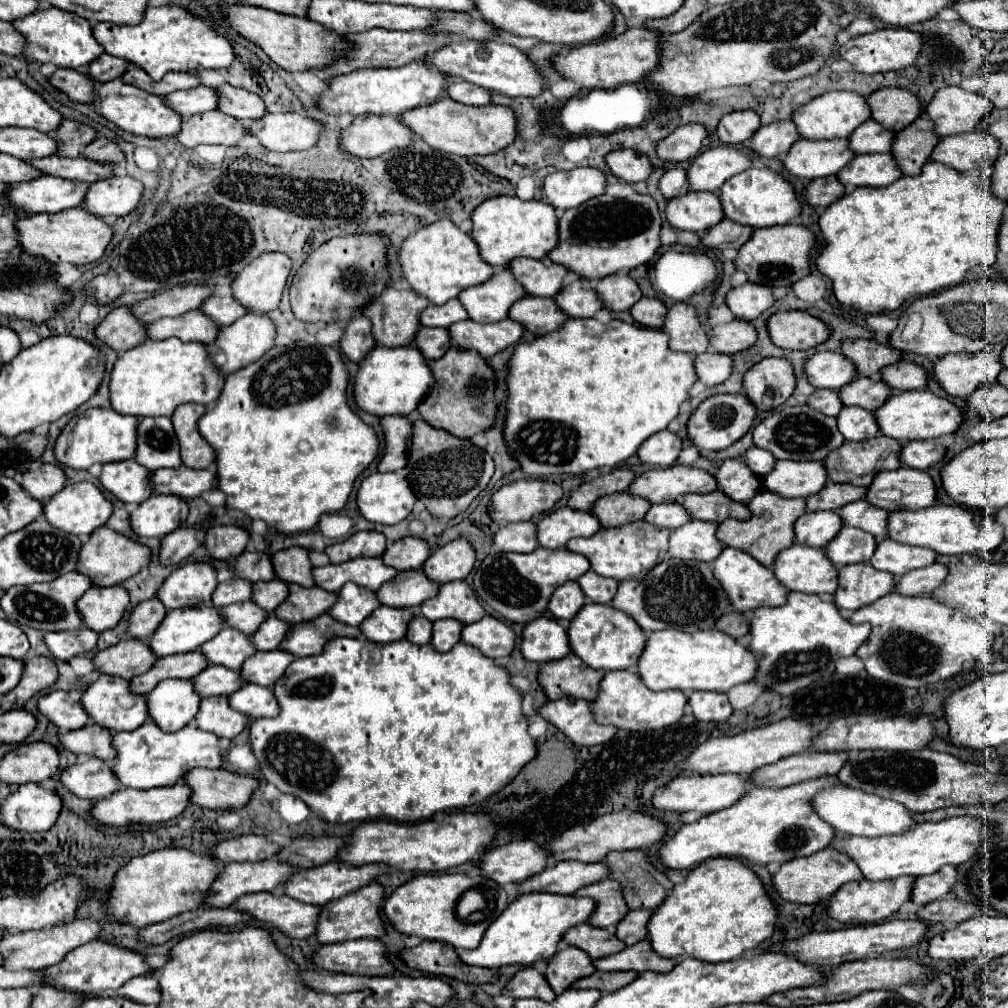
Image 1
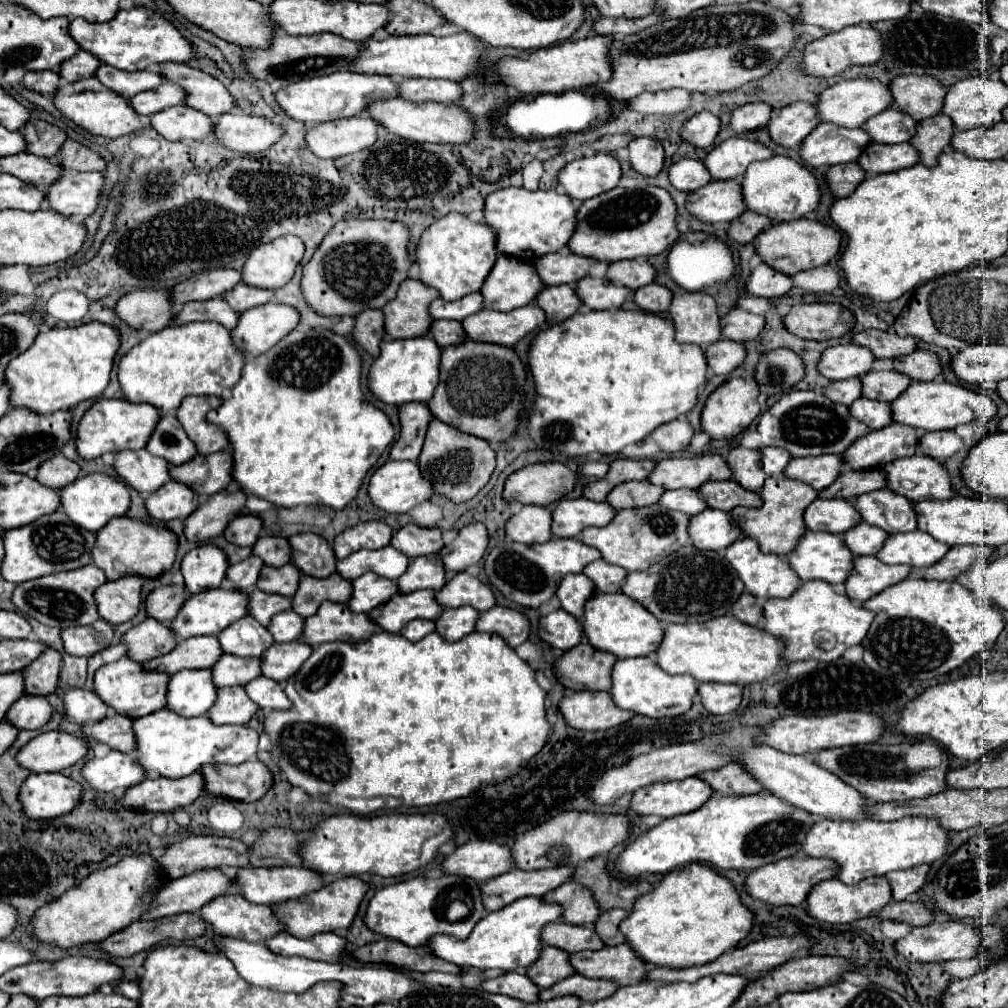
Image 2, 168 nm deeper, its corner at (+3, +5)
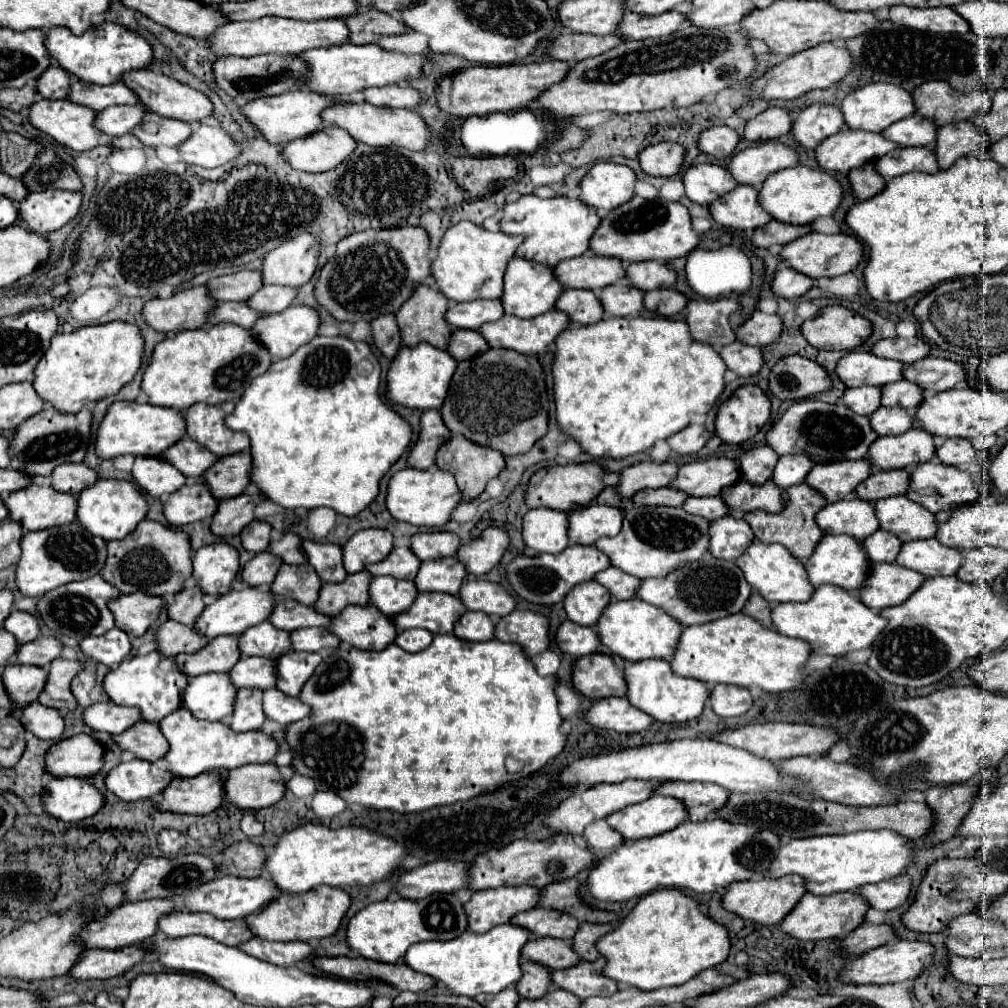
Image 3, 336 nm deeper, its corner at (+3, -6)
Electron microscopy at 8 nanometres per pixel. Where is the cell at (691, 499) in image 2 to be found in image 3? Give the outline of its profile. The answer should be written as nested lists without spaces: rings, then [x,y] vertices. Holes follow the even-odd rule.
[[[715,496],[715,498],[689,498],[683,508],[691,514],[697,514],[697,516],[703,516],[707,520],[717,520],[725,514],[729,514],[729,508],[725,506],[725,502]]]

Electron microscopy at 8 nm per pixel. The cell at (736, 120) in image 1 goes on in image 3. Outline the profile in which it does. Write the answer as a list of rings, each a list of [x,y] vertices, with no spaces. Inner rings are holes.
[[[769,106],[757,118],[747,122],[745,140],[761,142],[761,140],[773,140],[773,138],[785,136],[791,132],[791,124],[793,124],[791,112],[779,106]]]

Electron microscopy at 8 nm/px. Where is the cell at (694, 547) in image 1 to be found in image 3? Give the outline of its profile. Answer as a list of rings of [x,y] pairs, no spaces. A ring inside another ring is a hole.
[[[731,514],[713,520],[709,534],[711,534],[709,552],[721,560],[737,560],[755,540],[749,524],[741,518],[733,518]]]

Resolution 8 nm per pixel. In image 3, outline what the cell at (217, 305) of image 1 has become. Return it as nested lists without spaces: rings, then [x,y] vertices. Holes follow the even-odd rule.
[[[263,286],[257,296],[249,298],[249,306],[263,312],[263,314],[273,314],[289,308],[293,300],[297,298],[297,290],[289,286]]]

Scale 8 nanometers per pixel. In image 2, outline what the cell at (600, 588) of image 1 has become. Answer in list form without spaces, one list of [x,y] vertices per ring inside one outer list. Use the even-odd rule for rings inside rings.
[[[603,559],[589,563],[583,573],[593,581],[597,593],[619,593],[627,571],[617,565],[607,565]]]

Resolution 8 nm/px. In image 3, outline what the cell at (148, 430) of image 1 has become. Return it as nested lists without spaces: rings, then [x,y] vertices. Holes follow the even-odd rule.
[[[183,436],[177,444],[173,444],[163,454],[171,464],[177,466],[179,472],[183,472],[189,478],[201,478],[207,468],[211,468],[219,458],[213,456],[205,446],[197,444],[195,440],[189,440],[189,436]]]

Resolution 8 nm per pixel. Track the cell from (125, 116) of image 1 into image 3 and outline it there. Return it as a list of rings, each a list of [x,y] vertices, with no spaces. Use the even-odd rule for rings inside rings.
[[[41,98],[29,106],[27,118],[29,118],[33,128],[37,128],[39,132],[51,136],[59,144],[63,144],[75,152],[91,150],[101,142],[101,132],[93,126],[95,112],[91,108],[81,106],[81,104],[73,104],[69,100],[45,100],[45,98]]]

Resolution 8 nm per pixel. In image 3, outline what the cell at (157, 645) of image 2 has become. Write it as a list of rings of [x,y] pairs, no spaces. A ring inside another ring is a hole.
[[[167,620],[159,630],[157,630],[157,642],[159,650],[165,652],[165,656],[177,656],[183,652],[197,652],[201,650],[209,638],[201,636],[193,626],[177,624],[173,620]]]

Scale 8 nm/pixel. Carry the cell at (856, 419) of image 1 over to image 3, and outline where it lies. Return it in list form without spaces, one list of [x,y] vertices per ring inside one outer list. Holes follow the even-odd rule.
[[[899,406],[893,408],[877,408],[877,412],[871,414],[871,428],[879,434],[879,436],[895,436],[895,434],[903,434],[909,428],[913,428],[913,414],[909,414],[909,410],[901,410]]]

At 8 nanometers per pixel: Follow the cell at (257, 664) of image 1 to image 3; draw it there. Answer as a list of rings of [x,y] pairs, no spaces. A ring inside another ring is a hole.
[[[287,652],[277,660],[277,688],[283,694],[299,696],[303,684],[311,678],[315,668],[323,662],[321,654],[311,652]]]

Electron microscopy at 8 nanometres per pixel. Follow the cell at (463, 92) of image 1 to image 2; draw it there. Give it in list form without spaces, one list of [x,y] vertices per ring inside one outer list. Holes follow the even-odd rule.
[[[399,79],[399,93],[409,101],[455,103],[463,97],[461,85],[445,79]]]

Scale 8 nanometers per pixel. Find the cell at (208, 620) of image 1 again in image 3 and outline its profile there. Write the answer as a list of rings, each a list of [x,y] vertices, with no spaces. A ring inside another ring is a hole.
[[[245,586],[241,590],[231,590],[231,592],[223,594],[217,602],[209,604],[201,612],[199,620],[195,622],[195,628],[201,634],[205,634],[207,638],[215,638],[215,636],[221,636],[221,634],[237,636],[237,634],[245,632],[247,628],[267,620],[273,612],[273,604],[275,604],[275,594],[271,590],[261,590],[261,588],[253,588],[253,586]]]

